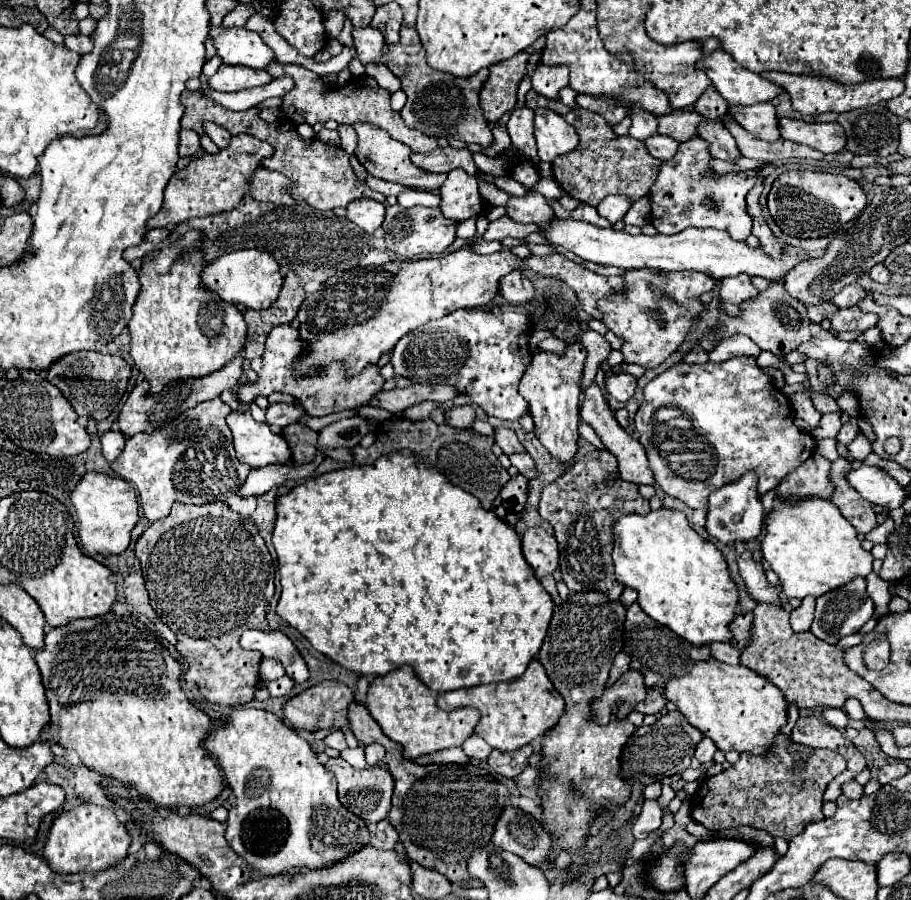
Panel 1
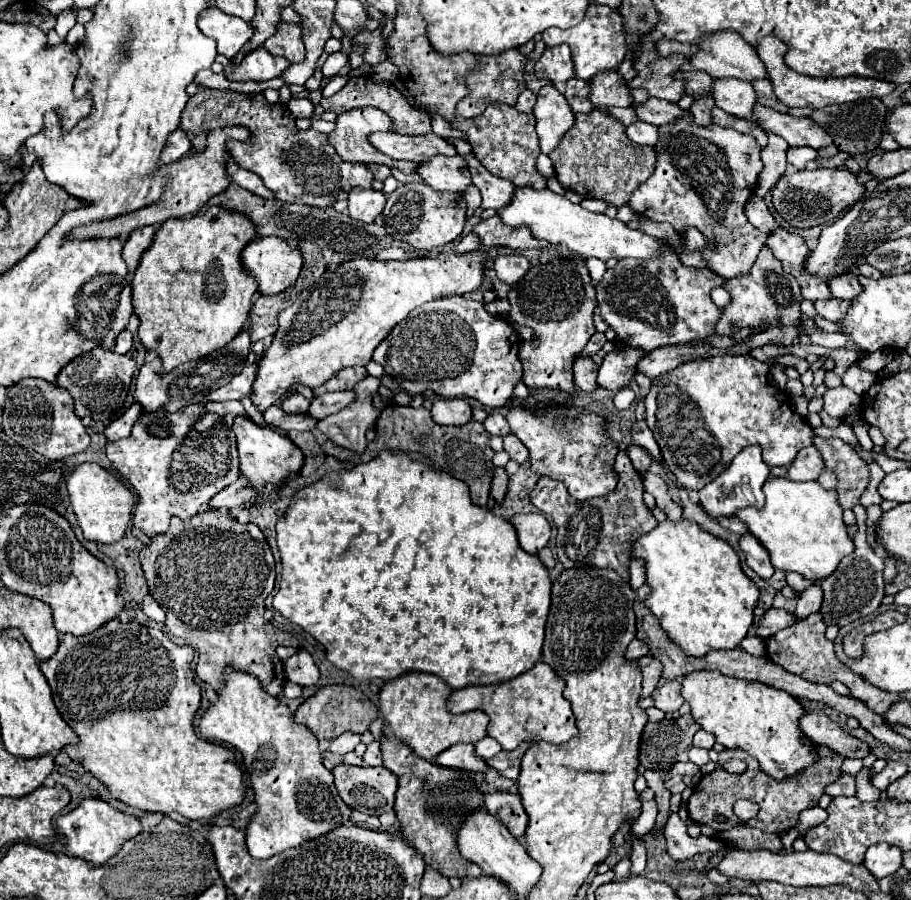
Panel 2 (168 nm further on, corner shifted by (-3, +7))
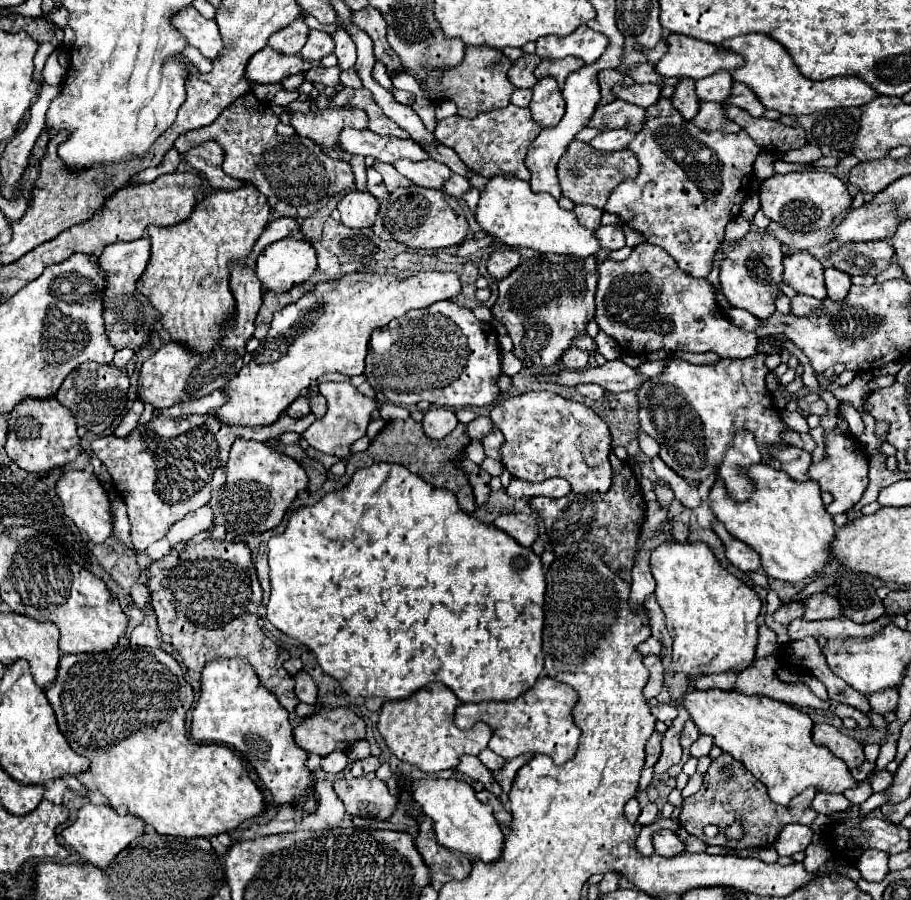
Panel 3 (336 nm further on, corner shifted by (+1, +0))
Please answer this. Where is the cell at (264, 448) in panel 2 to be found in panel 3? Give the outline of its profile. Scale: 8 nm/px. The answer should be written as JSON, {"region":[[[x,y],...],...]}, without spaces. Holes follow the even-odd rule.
{"region":[[[236,438],[226,464],[226,482],[214,490],[208,506],[214,512],[214,524],[222,524],[238,534],[266,532],[282,522],[288,506],[300,490],[306,490],[306,484],[306,472],[294,458],[264,442]]]}

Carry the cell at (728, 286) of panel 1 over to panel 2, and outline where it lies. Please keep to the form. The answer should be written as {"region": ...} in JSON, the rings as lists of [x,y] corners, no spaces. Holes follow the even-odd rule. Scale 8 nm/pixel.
{"region":[[[686,111],[682,119],[674,119],[674,123],[658,127],[658,143],[654,145],[654,149],[658,155],[656,171],[630,195],[628,205],[632,207],[632,211],[650,221],[670,223],[676,231],[686,231],[686,227],[698,227],[698,231],[702,231],[702,235],[706,235],[706,239],[714,243],[714,247],[706,247],[706,251],[700,251],[710,271],[718,273],[724,279],[748,273],[752,263],[756,261],[758,251],[766,243],[766,235],[754,229],[744,215],[744,205],[754,193],[756,179],[762,171],[760,161],[762,147],[758,147],[756,139],[752,135],[744,135],[734,129],[718,125],[698,127],[690,111]]]}

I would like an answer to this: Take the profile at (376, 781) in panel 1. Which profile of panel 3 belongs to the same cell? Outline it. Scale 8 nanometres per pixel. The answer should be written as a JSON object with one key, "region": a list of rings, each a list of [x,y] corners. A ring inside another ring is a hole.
{"region":[[[378,778],[336,780],[334,790],[338,798],[344,802],[346,812],[350,816],[360,816],[360,818],[388,820],[398,802],[398,798],[394,798],[388,786]]]}

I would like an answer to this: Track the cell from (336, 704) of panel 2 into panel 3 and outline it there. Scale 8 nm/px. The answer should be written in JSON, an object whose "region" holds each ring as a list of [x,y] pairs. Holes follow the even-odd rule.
{"region":[[[336,706],[324,708],[300,720],[294,728],[296,744],[318,756],[328,756],[334,750],[348,750],[350,744],[366,738],[366,724],[354,710]]]}

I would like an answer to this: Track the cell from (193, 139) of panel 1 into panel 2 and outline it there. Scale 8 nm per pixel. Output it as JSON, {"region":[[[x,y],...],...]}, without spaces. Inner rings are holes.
{"region":[[[182,129],[172,131],[170,139],[166,141],[166,147],[162,151],[162,165],[170,165],[170,163],[180,161],[184,155],[190,153],[190,149],[192,149],[192,145],[186,139],[186,133]]]}

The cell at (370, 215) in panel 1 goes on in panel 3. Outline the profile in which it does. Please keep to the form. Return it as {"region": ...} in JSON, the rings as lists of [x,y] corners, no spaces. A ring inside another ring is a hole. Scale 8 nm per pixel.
{"region":[[[360,190],[348,192],[340,202],[338,202],[338,212],[342,214],[342,224],[348,228],[364,228],[372,226],[378,214],[378,200]]]}

